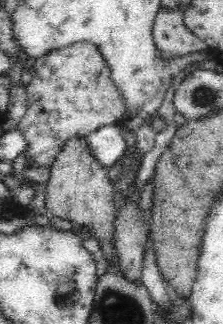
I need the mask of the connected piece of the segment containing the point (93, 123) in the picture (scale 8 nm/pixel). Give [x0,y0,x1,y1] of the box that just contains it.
[18,42,126,168]

